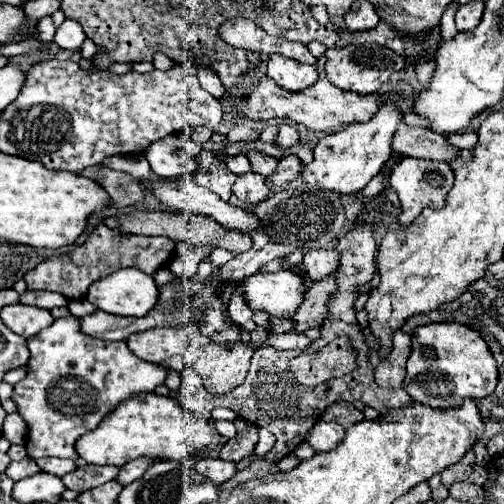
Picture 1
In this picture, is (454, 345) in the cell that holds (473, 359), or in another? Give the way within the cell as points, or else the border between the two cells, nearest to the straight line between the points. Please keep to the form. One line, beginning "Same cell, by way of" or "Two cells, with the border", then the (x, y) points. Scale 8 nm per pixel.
Same cell, by way of (459, 358)

